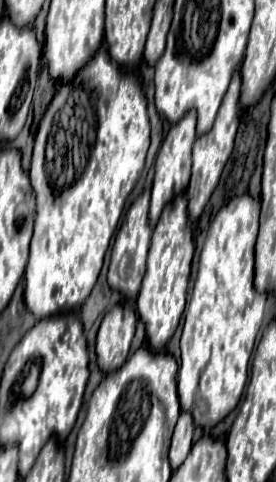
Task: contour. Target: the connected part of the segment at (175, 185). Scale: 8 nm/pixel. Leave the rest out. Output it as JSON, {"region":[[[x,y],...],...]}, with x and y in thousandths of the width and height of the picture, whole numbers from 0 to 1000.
{"region":[[[685,230],[685,239],[670,239],[670,247],[656,247],[634,263],[620,263],[620,272],[605,276],[576,322],[569,322],[569,338],[562,338],[562,371],[554,371],[554,392],[547,392],[547,438],[540,438],[540,463],[562,467],[583,450],[591,429],[634,409],[678,396],[685,384],[685,367],[692,367],[692,305],[707,293],[707,239],[699,230]]]}

